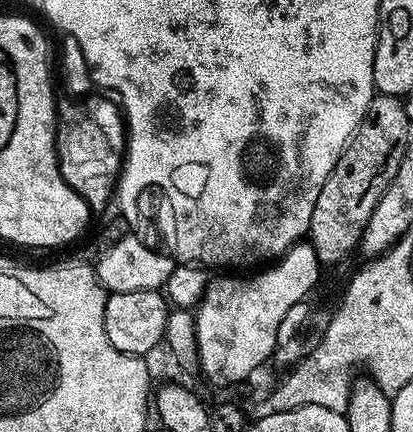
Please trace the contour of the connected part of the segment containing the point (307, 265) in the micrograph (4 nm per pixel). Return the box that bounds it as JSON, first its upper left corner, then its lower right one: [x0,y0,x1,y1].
[194,242,320,384]

